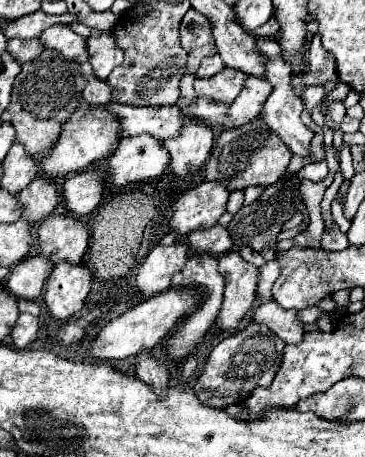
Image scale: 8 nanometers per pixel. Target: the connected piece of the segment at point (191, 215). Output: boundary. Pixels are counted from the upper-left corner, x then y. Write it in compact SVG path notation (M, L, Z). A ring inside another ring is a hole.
M204 182L186 190L174 204L172 228L184 236L202 226L214 226L226 212L228 196L230 192L220 182Z

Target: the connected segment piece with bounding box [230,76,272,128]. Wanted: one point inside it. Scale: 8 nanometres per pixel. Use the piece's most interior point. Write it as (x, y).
(249, 103)

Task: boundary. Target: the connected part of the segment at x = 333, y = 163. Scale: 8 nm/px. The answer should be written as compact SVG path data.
M330 146L328 150L326 150L326 164L328 164L328 172L330 174L336 174L336 172L340 172L340 160L338 160L338 152L336 152L336 148L334 146Z

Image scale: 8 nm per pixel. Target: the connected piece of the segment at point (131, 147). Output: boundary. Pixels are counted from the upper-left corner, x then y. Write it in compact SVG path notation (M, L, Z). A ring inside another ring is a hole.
M148 134L134 138L122 138L114 156L108 158L108 184L124 186L128 182L140 182L156 178L168 170L170 154L162 140Z

